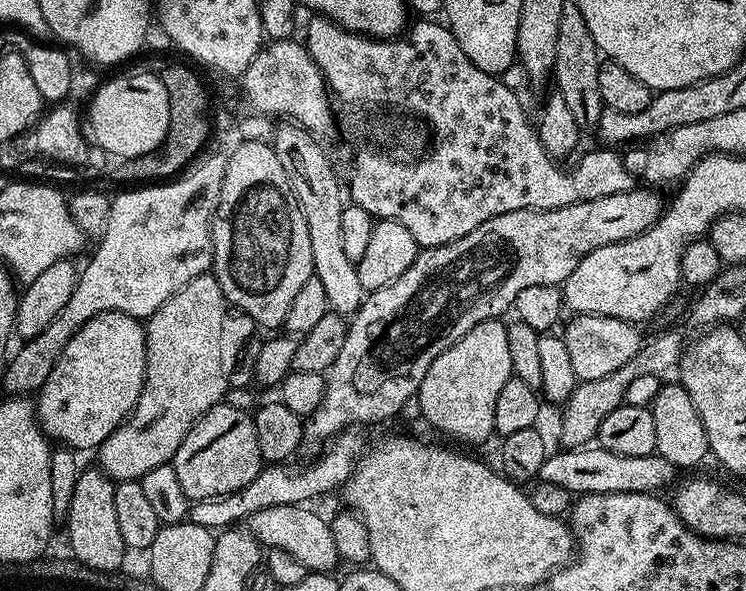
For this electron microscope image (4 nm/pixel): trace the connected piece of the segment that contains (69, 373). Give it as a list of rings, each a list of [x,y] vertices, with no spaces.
[[[102,312],[90,318],[66,342],[50,376],[35,397],[36,419],[49,441],[59,442],[72,450],[99,449],[99,446],[134,410],[144,389],[146,372],[144,324],[137,317],[121,312]]]

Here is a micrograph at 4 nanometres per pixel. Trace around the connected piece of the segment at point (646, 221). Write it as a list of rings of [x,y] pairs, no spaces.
[[[633,186],[630,191],[623,192],[622,194],[610,194],[606,198],[594,198],[590,202],[578,202],[577,204],[562,206],[561,208],[546,210],[545,212],[514,210],[506,214],[498,214],[494,218],[482,222],[482,226],[478,226],[478,230],[470,230],[470,234],[466,234],[454,242],[443,244],[437,248],[426,248],[417,251],[410,270],[406,270],[406,274],[402,274],[402,278],[390,282],[390,286],[382,286],[378,290],[367,293],[360,304],[360,309],[348,320],[346,342],[342,342],[342,350],[338,353],[338,358],[334,358],[334,366],[328,368],[324,381],[324,397],[318,406],[318,410],[314,410],[312,415],[307,417],[304,425],[305,437],[309,441],[320,440],[319,442],[327,442],[332,437],[337,436],[338,433],[351,429],[353,426],[380,424],[383,420],[388,420],[391,416],[398,415],[411,400],[413,403],[414,397],[420,391],[422,378],[426,378],[426,370],[430,370],[434,358],[438,358],[438,354],[442,354],[442,350],[454,346],[454,342],[458,342],[458,338],[462,338],[462,334],[466,334],[474,326],[478,326],[478,322],[503,317],[505,315],[503,312],[507,308],[509,311],[515,305],[518,294],[522,294],[522,290],[526,290],[530,286],[563,285],[564,280],[570,278],[570,274],[574,274],[574,266],[578,266],[578,262],[582,262],[582,258],[586,258],[586,254],[590,254],[595,248],[629,240],[638,234],[642,234],[650,225],[655,224],[660,219],[662,211],[660,196],[656,192],[659,191],[653,190],[648,186]]]

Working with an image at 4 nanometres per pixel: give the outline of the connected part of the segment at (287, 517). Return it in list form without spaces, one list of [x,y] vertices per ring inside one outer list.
[[[302,504],[270,506],[267,510],[258,510],[253,516],[249,516],[246,527],[265,549],[286,550],[286,554],[298,558],[298,562],[302,562],[302,566],[311,571],[331,573],[332,567],[341,563],[341,558],[334,546],[334,537],[330,535],[328,520],[310,509],[311,507]]]

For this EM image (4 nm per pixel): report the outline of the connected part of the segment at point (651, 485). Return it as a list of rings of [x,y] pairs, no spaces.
[[[599,446],[564,448],[559,451],[553,451],[544,459],[539,479],[550,482],[554,486],[562,486],[573,494],[585,496],[590,494],[630,494],[631,492],[656,494],[661,491],[659,488],[666,487],[665,489],[667,489],[678,476],[678,469],[675,466],[666,462],[666,458],[655,454],[642,458],[626,458],[626,454],[610,454],[610,450]]]

